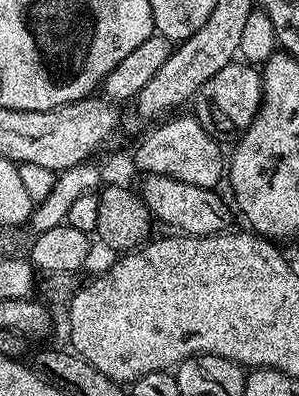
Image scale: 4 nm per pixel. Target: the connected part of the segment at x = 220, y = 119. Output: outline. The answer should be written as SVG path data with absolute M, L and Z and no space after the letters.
M236 59L231 64L221 67L221 71L217 71L217 75L213 75L213 79L209 79L209 83L205 83L195 94L193 116L212 137L235 139L251 126L262 101L263 81L260 70L254 64Z

